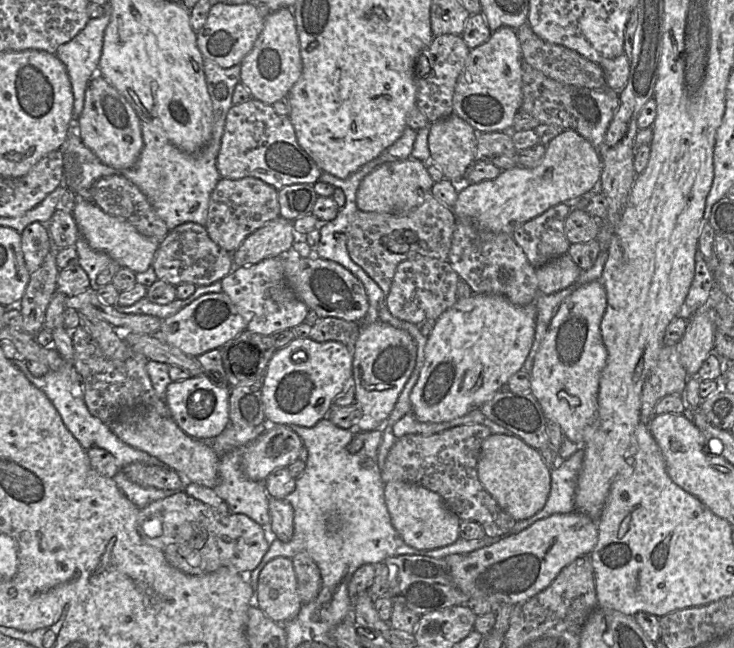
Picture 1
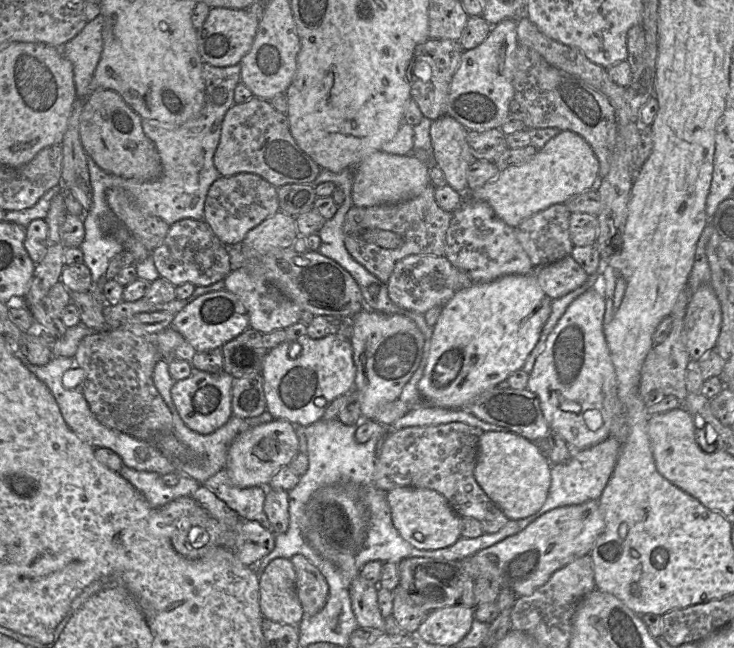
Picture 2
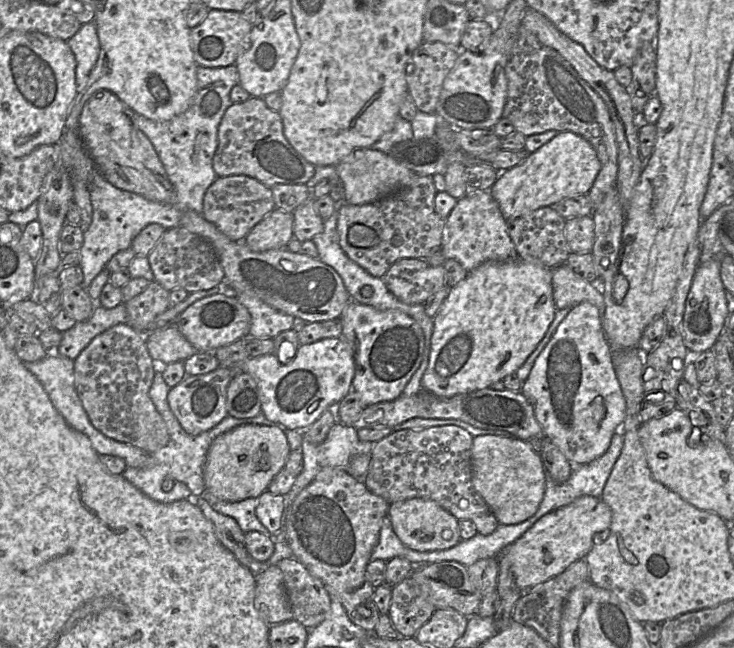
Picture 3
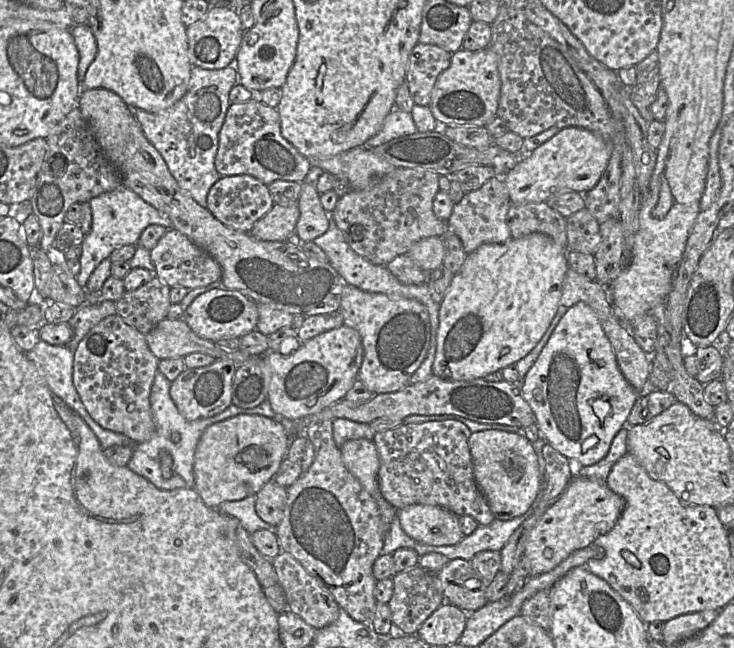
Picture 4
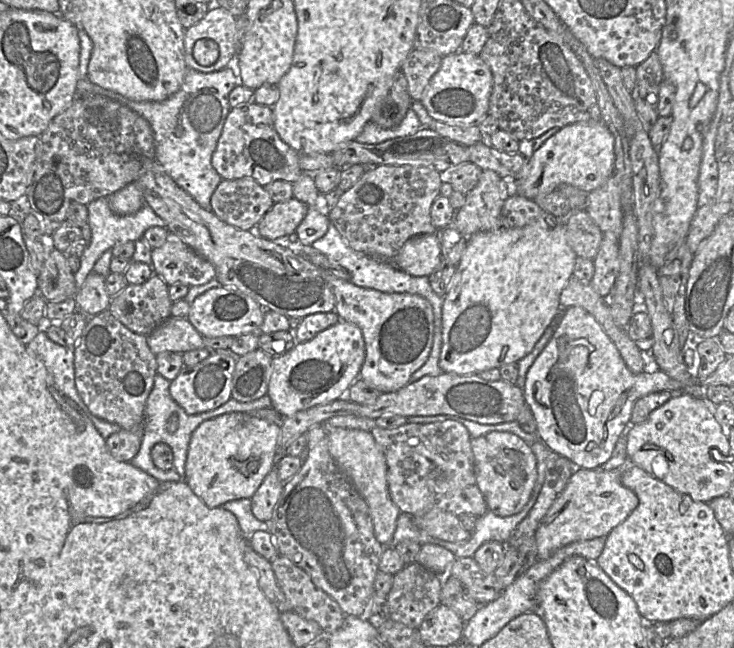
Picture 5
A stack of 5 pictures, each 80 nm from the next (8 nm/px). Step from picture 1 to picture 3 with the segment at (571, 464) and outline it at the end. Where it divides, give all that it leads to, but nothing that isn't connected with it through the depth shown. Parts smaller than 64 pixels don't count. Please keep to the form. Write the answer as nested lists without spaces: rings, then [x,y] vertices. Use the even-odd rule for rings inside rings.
[[[615,432],[608,450],[594,461],[576,465],[564,483],[555,482],[545,474],[545,493],[536,513],[529,520],[535,522],[545,514],[566,506],[581,496],[600,497],[624,445],[623,433]]]

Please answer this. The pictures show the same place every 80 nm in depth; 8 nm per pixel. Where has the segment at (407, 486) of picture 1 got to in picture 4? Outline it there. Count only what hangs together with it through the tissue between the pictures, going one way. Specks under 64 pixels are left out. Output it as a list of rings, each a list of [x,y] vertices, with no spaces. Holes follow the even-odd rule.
[[[412,504],[397,510],[402,530],[415,541],[431,546],[455,545],[465,536],[453,512],[426,504]]]

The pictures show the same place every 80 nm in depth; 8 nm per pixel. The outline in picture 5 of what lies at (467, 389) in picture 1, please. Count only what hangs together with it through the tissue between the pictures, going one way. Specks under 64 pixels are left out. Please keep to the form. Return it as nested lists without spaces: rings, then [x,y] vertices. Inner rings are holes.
[[[538,219],[523,227],[501,227],[470,236],[444,296],[442,371],[479,374],[529,354],[560,313],[560,295],[573,276],[576,258],[567,242],[565,220],[548,226]]]

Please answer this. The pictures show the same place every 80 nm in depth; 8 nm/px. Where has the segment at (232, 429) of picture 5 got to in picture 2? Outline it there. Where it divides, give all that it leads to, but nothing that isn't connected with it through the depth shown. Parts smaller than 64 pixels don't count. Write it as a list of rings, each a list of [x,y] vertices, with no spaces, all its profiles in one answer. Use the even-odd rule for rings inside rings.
[[[273,419],[249,428],[235,437],[228,448],[225,468],[237,487],[267,488],[274,473],[283,466],[289,466],[298,453],[299,441],[295,426],[284,419]]]

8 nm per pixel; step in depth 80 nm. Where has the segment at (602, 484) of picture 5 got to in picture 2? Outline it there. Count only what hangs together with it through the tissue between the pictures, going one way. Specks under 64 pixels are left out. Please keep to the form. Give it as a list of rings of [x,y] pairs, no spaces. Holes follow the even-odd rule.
[[[598,500],[559,507],[543,514],[519,533],[465,558],[461,564],[472,580],[488,577],[498,582],[501,589],[507,588],[513,591],[517,597],[529,596],[536,589],[546,584],[555,571],[582,556],[589,555],[604,528],[604,517]]]

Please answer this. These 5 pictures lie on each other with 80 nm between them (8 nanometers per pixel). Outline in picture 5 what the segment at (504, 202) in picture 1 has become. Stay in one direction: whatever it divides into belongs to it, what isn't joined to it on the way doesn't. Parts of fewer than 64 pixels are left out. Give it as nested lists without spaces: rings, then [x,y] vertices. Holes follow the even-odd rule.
[[[590,120],[566,125],[527,160],[523,171],[511,182],[513,192],[533,200],[556,190],[562,184],[568,184],[589,193],[614,174],[614,144],[614,136],[603,121]]]

